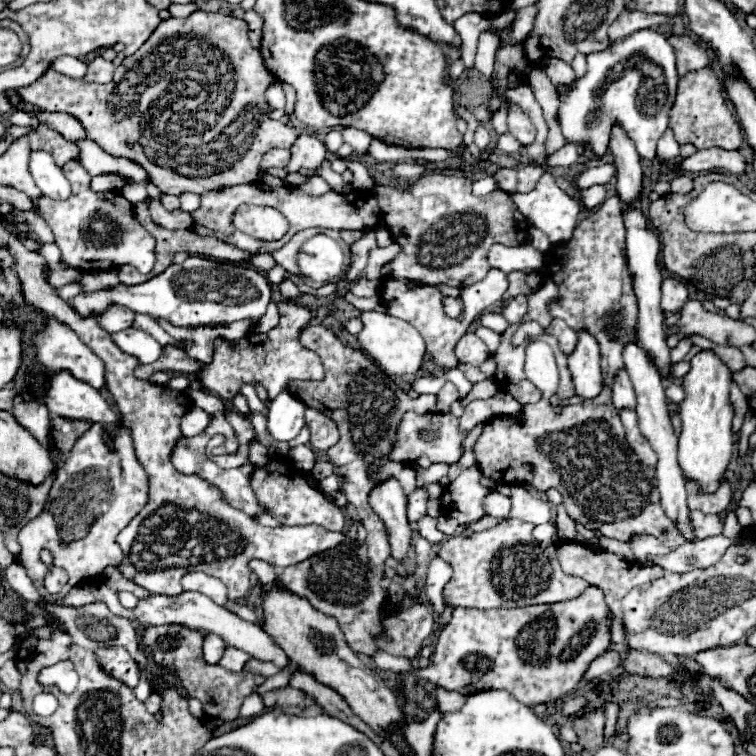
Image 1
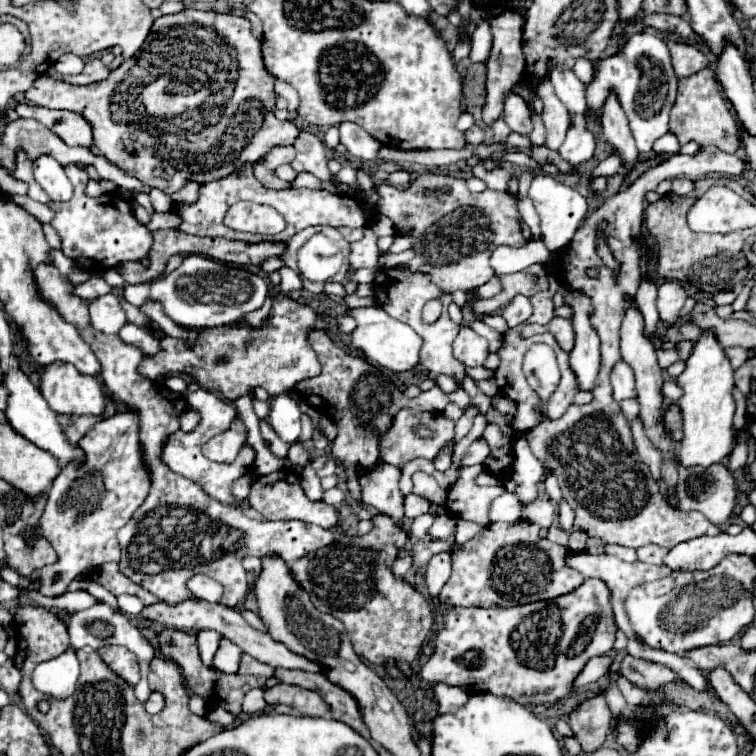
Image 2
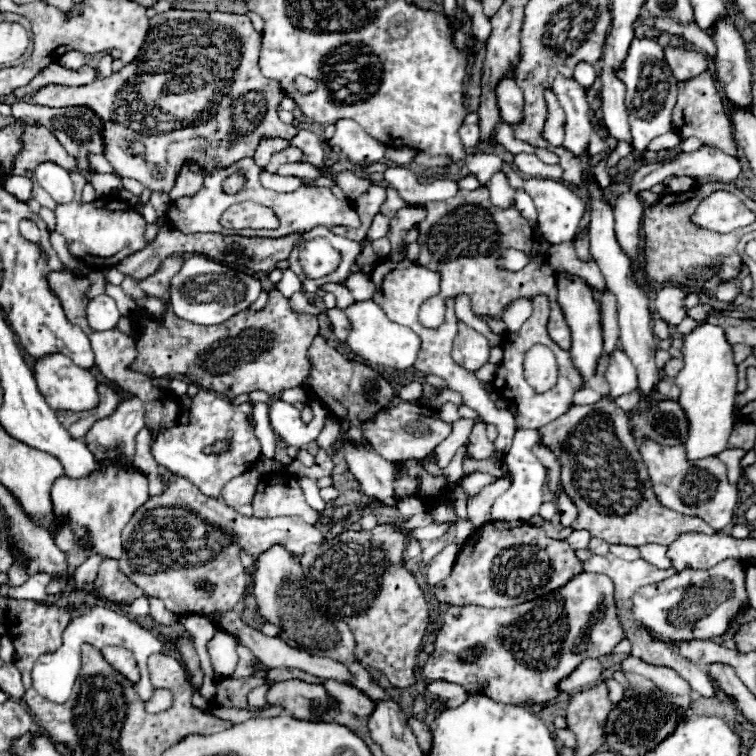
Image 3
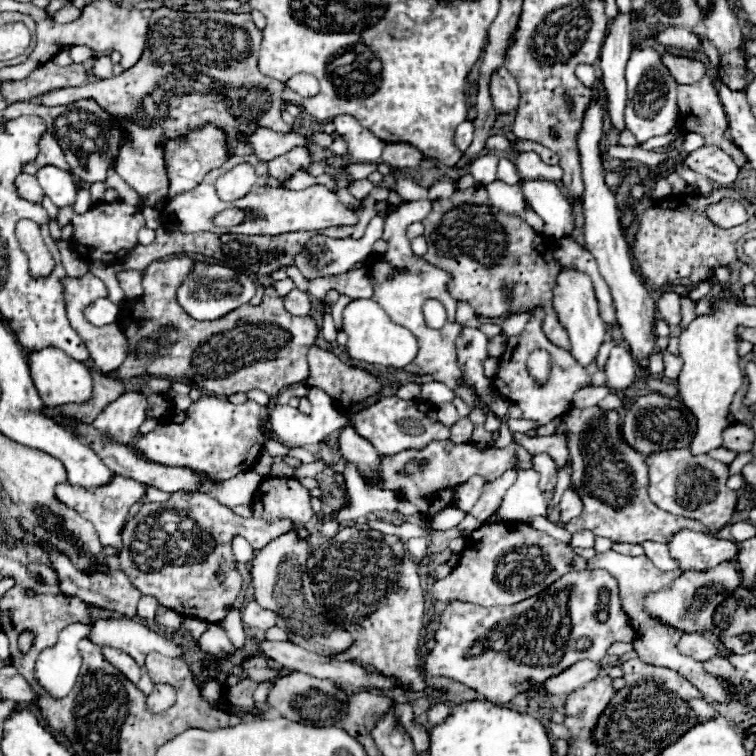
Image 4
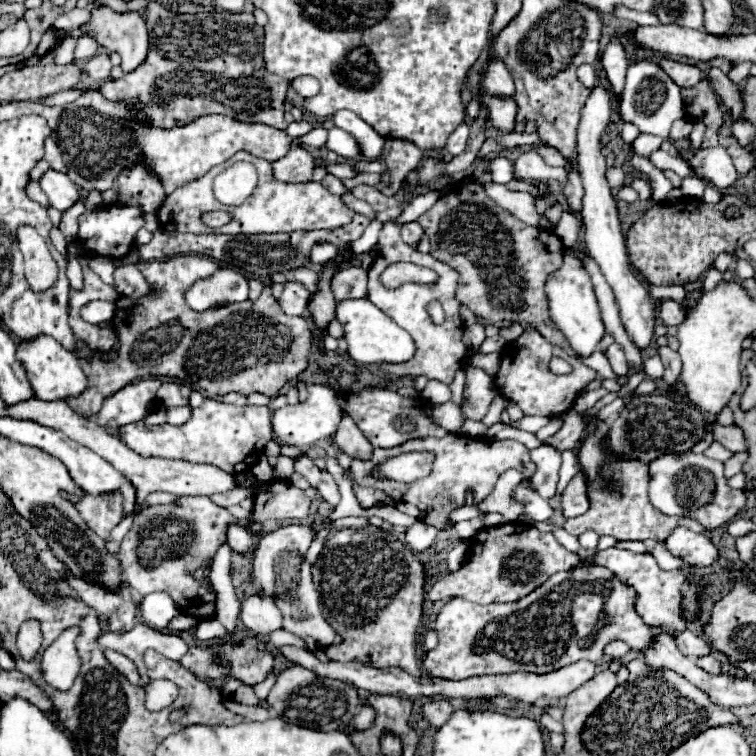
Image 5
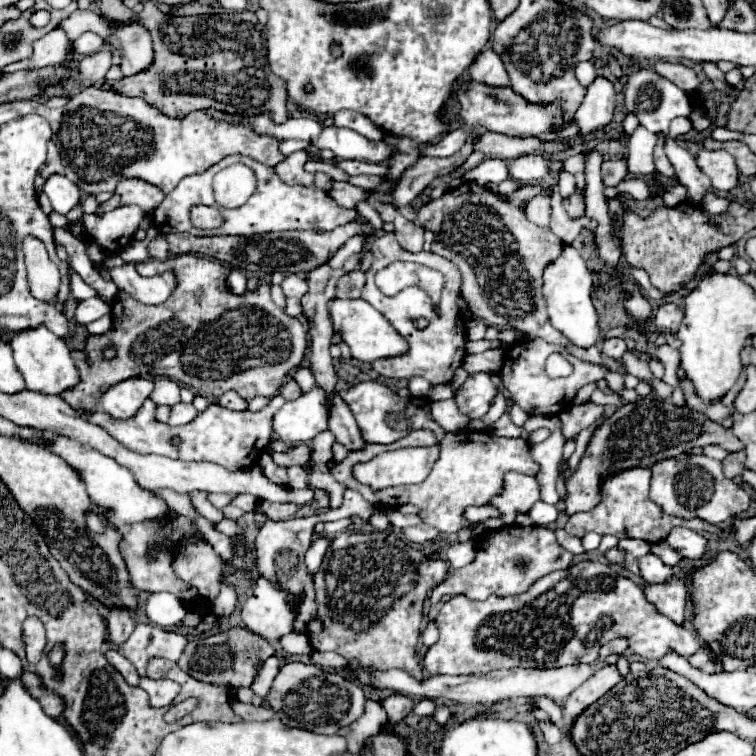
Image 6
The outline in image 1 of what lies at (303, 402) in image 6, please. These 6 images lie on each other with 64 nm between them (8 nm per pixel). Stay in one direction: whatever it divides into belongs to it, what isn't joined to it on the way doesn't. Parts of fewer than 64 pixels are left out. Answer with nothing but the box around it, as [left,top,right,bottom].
[266,392,304,442]

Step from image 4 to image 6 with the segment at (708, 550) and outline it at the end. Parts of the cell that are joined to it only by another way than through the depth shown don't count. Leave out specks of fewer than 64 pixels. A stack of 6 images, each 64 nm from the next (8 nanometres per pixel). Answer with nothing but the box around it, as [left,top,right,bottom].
[666,526,708,560]

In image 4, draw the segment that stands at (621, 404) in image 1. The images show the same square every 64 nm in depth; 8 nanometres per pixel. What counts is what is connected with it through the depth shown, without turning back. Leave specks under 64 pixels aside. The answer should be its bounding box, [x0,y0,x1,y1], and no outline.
[606,346,636,390]

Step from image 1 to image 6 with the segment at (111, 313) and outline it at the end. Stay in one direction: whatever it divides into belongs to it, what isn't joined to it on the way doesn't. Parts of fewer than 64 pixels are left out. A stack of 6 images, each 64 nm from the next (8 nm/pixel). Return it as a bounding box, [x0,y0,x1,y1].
[76,298,110,324]

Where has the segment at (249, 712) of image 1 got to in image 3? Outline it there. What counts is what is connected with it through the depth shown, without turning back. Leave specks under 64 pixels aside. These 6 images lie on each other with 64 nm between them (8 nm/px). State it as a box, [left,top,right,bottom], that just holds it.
[248,684,270,710]

